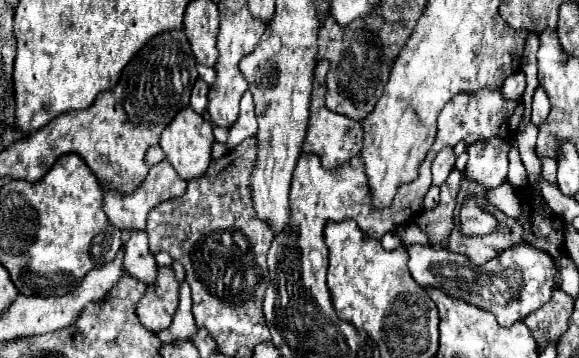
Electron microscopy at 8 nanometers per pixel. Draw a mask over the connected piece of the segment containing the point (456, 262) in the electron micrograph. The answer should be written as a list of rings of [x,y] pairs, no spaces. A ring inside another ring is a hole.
[[[526,242],[504,250],[498,258],[484,266],[472,264],[462,254],[420,244],[408,246],[408,254],[410,274],[422,288],[440,288],[444,294],[456,300],[464,300],[480,310],[492,312],[500,326],[512,326],[544,306],[552,298],[554,276],[558,272],[556,262],[548,252]]]

